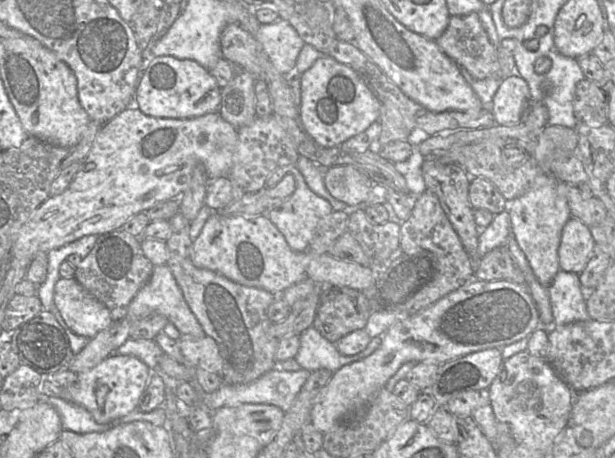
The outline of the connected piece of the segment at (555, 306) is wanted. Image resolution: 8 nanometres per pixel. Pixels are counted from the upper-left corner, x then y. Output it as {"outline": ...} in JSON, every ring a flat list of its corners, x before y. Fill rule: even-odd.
{"outline":[[560,270,547,289,553,315,553,326,589,319,586,308,587,291,582,288,578,274]]}

